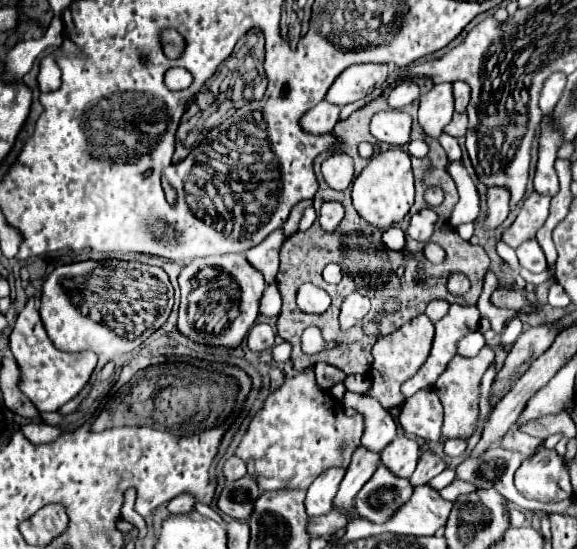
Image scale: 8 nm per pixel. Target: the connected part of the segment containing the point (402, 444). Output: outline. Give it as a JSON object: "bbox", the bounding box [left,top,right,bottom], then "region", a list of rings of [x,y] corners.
{"bbox":[380,437,420,477],"region":[[[396,437],[382,453],[380,461],[398,477],[410,477],[420,459],[420,447],[410,437]]]}

